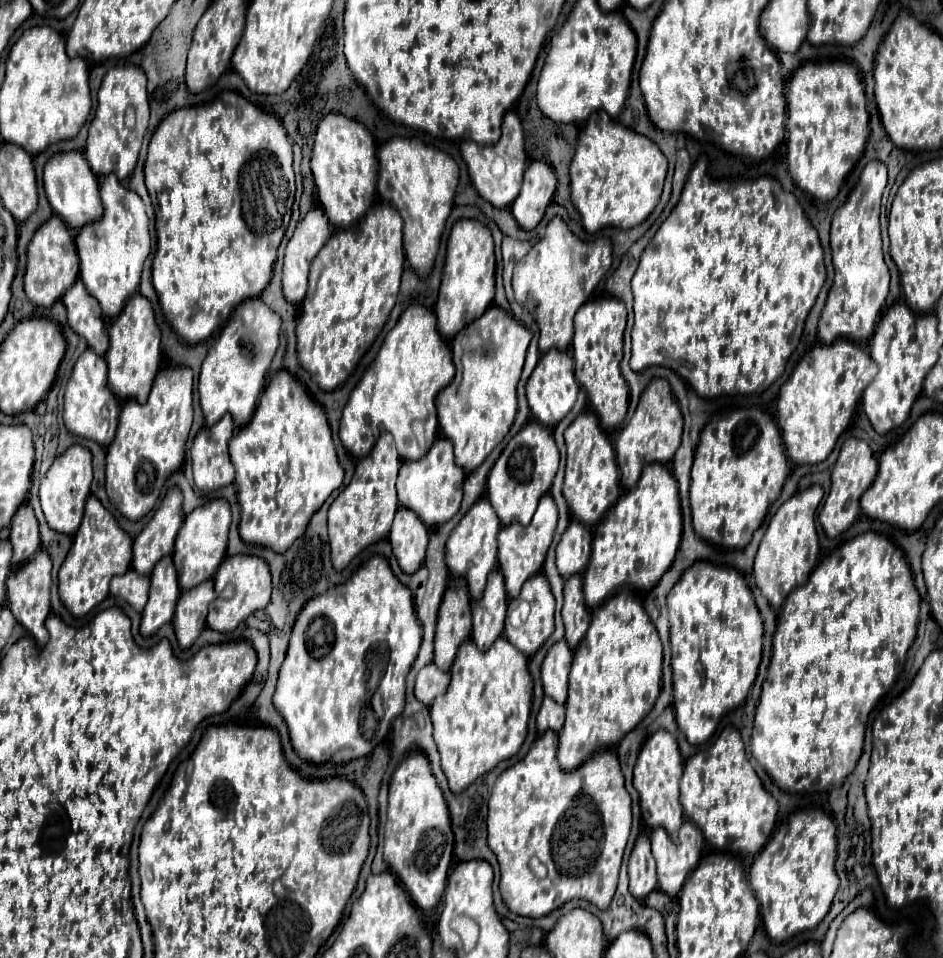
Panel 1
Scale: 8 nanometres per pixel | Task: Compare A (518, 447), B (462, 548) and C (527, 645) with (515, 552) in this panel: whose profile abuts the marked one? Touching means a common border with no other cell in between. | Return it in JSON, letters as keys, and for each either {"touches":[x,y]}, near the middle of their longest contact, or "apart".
{"A":{"touches":[531,517]},"B":{"touches":[497,547]},"C":{"touches":[524,584]}}

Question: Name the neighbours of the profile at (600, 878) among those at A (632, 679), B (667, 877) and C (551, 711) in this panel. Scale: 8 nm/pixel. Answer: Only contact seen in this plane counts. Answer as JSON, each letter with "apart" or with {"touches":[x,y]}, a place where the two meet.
{"A":{"touches":[580,764]},"B":"apart","C":{"touches":[549,730]}}

